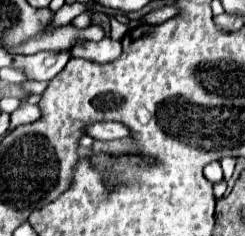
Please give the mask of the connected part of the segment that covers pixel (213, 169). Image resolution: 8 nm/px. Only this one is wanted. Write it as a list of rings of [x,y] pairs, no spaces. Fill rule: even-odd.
[[[216,161],[216,163],[210,163],[210,165],[204,169],[204,177],[206,177],[212,185],[220,183],[220,181],[222,181],[222,167],[220,167],[220,163],[218,163],[218,161]]]

